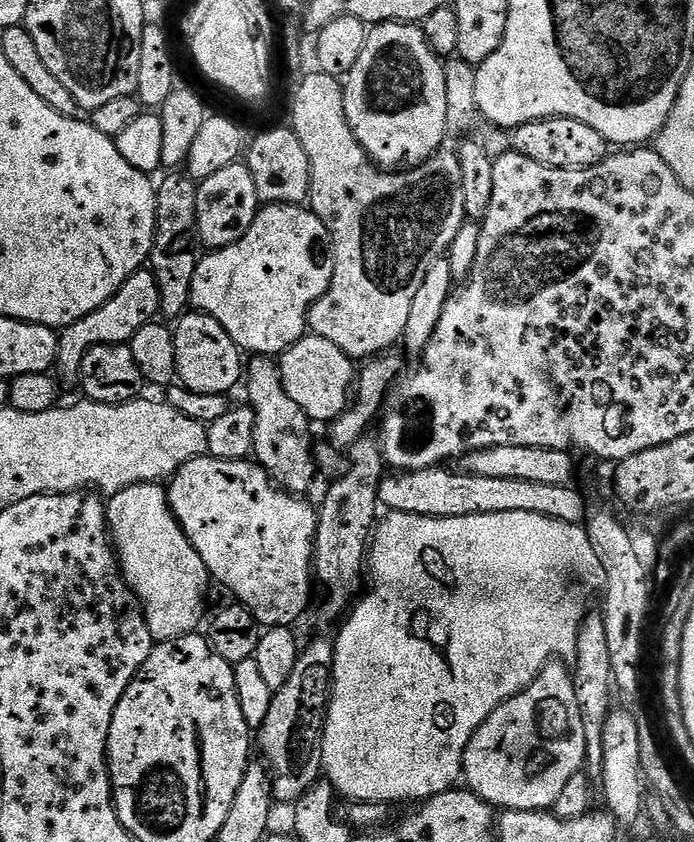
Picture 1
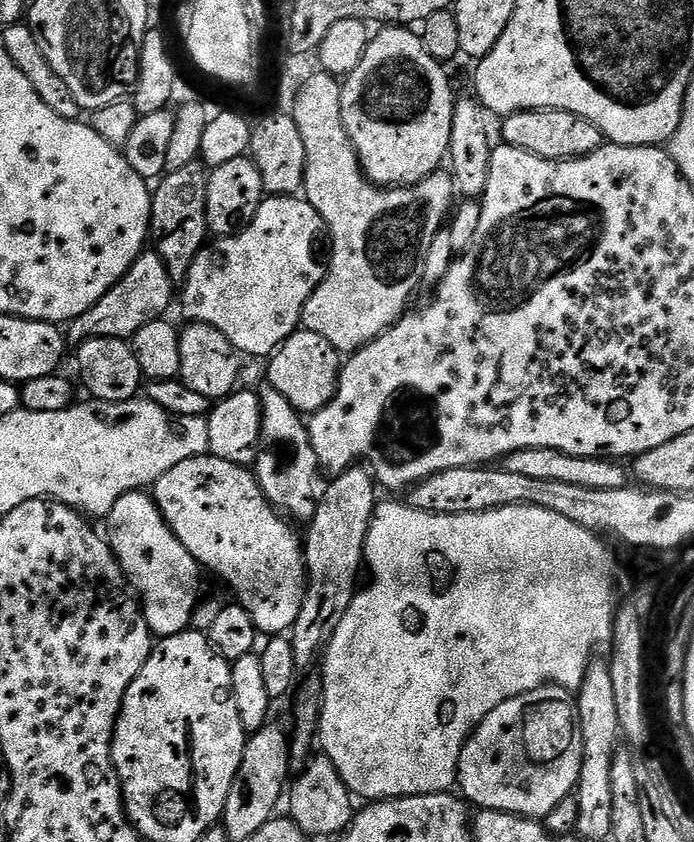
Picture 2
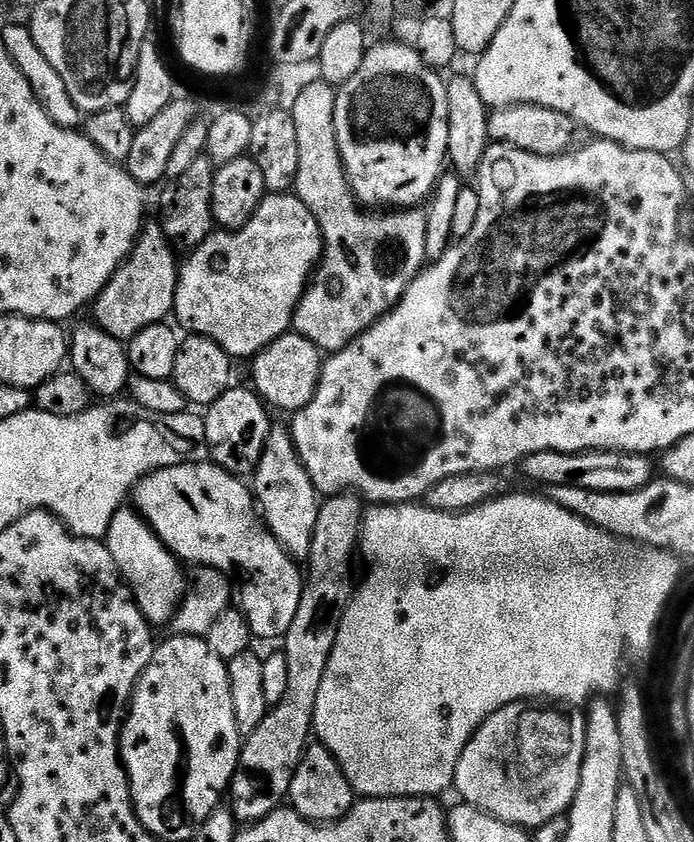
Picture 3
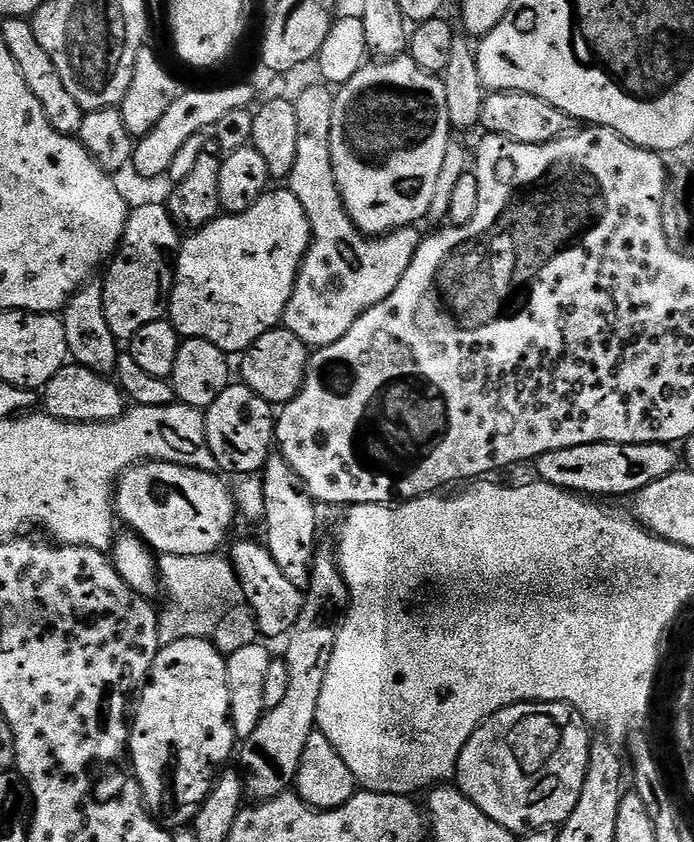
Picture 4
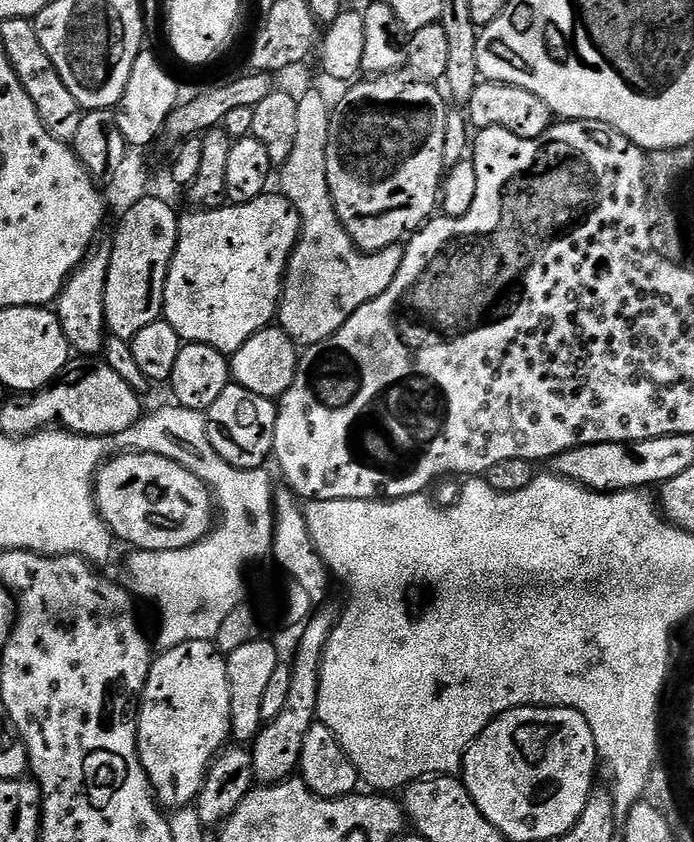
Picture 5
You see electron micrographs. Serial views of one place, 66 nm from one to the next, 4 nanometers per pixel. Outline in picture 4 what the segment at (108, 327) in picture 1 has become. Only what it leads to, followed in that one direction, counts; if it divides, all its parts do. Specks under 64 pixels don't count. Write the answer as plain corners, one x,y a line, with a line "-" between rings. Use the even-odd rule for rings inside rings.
163,203
140,204
137,208
135,205
129,211
126,230
120,239
120,246
107,265
108,273
102,277
106,322
110,322
110,330
114,330
117,341
127,342
134,334
138,334
138,330
142,330
142,326
150,326
150,322
165,319
168,300
172,296
176,254
180,251
181,243
181,229
177,228
176,223
172,221
172,215

